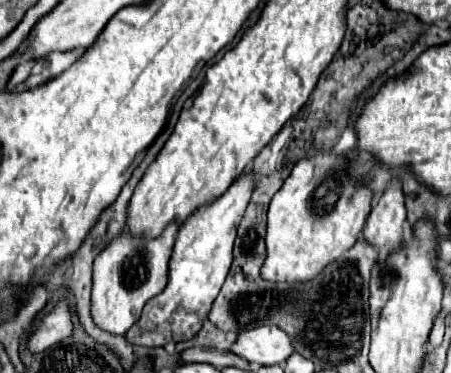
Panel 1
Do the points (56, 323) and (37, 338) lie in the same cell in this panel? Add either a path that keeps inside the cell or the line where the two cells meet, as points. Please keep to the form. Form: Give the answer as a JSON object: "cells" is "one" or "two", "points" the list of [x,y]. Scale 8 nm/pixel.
{"cells":"one","points":[[53,335]]}

